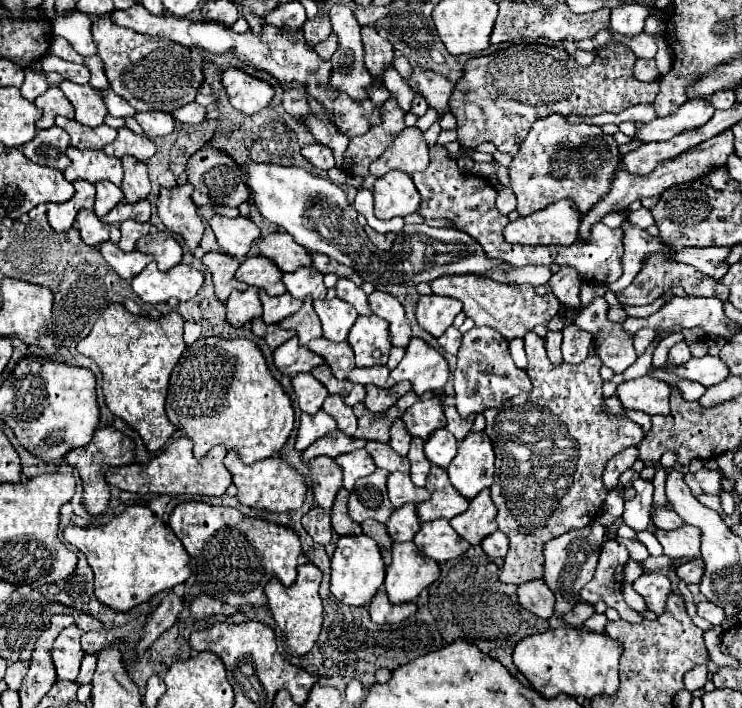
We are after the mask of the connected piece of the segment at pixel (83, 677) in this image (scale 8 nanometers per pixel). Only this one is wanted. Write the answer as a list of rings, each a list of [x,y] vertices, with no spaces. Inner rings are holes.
[[[86,654],[84,660],[82,660],[82,668],[80,668],[80,676],[76,680],[76,684],[86,684],[86,682],[92,682],[92,676],[94,676],[94,670],[96,670],[96,654]]]

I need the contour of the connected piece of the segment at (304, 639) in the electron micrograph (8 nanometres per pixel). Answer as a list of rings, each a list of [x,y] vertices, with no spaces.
[[[306,562],[306,564],[298,566],[298,578],[292,586],[286,588],[286,586],[282,586],[282,582],[272,578],[264,588],[264,592],[268,596],[268,608],[270,608],[276,624],[284,632],[292,654],[296,654],[296,656],[304,656],[306,652],[312,650],[312,646],[320,634],[320,628],[322,628],[324,606],[322,606],[322,598],[318,594],[320,582],[322,582],[322,572],[318,570],[318,566],[314,566],[312,562]]]

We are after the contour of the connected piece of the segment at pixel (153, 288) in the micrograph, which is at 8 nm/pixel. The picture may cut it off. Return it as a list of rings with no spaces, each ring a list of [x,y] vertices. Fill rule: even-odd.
[[[150,262],[142,274],[132,280],[132,290],[150,304],[168,302],[172,298],[186,302],[196,296],[204,284],[204,274],[188,264],[178,264],[166,272],[158,270],[156,262]]]

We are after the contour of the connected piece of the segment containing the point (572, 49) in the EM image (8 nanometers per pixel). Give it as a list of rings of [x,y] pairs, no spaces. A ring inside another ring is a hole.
[[[566,44],[566,50],[568,50],[568,54],[570,56],[574,56],[576,58],[576,62],[578,64],[582,64],[582,66],[588,66],[588,64],[592,64],[594,62],[594,58],[596,58],[596,50],[582,50],[582,48],[576,48],[576,46],[570,46],[570,44]]]

